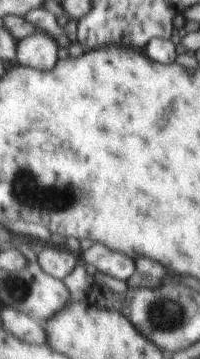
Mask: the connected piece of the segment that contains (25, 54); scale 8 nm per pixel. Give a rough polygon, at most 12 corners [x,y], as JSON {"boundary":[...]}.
{"boundary":[[47,31],[18,41],[16,61],[50,71],[62,43]]}

